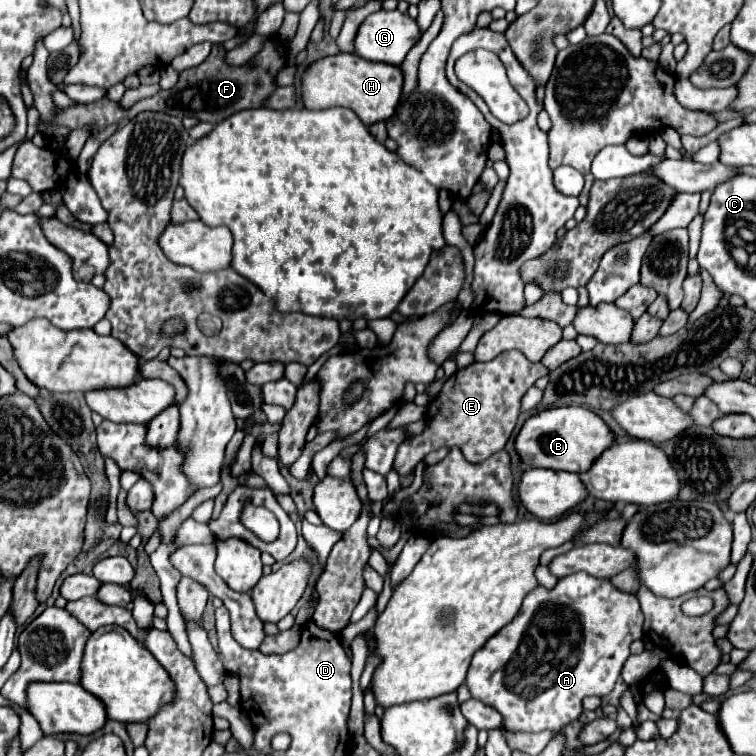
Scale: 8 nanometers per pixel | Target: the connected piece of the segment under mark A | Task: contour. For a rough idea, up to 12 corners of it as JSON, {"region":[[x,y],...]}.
{"region":[[587,572],[527,594],[471,658],[509,732],[561,730],[643,638]]}

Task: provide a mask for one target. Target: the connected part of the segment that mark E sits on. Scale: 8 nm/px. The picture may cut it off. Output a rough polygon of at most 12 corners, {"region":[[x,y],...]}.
{"region":[[519,350],[457,370],[399,446],[405,478],[441,446],[505,448],[523,394],[549,370]]}

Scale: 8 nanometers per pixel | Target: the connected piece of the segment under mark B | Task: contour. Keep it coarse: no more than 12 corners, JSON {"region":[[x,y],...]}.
{"region":[[583,406],[533,414],[523,464],[583,474],[615,434]]}

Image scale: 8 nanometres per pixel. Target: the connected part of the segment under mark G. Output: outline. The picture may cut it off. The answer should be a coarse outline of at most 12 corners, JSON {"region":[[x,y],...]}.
{"region":[[379,10],[355,34],[355,54],[397,66],[419,38],[411,16]]}

